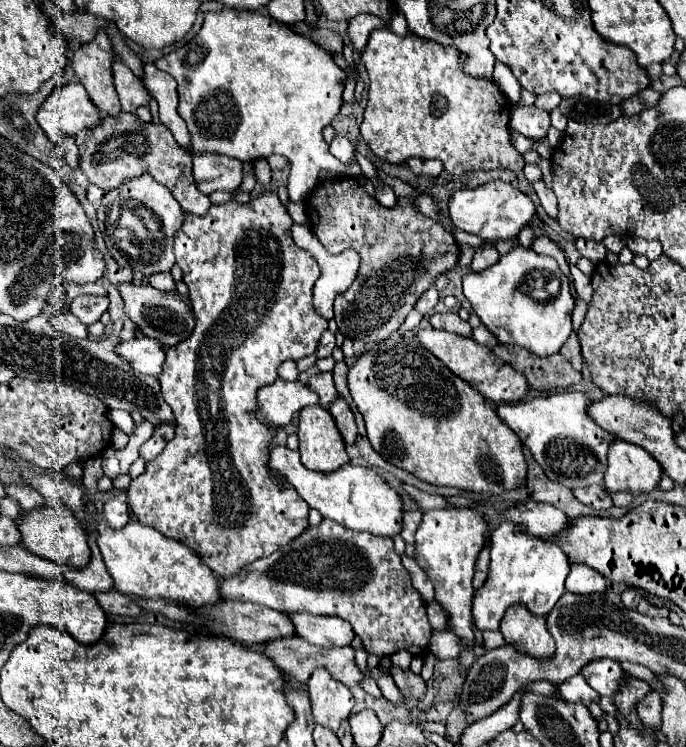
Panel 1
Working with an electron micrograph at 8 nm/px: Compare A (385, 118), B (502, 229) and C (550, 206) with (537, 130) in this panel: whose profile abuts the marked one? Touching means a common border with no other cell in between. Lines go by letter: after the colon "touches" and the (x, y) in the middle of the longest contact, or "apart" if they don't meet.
A: touches (509, 119)
B: apart
C: apart

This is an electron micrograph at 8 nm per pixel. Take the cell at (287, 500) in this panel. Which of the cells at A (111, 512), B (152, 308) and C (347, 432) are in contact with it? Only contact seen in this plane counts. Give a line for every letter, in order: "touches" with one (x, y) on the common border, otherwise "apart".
A: touches (128, 508)
B: touches (192, 328)
C: apart

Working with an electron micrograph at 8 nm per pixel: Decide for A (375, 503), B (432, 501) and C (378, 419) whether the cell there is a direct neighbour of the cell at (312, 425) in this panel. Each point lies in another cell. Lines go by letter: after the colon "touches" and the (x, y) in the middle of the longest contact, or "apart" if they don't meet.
A: touches (316, 470)
B: apart
C: apart

